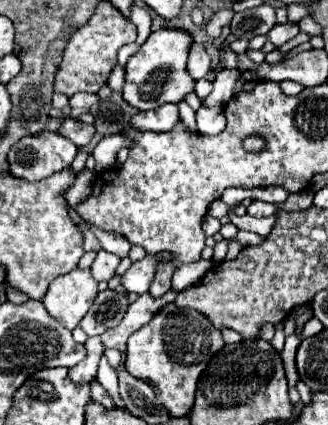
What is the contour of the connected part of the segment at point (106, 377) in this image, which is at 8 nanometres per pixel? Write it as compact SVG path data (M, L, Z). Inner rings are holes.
M101 356L100 369L98 369L96 378L113 398L115 406L117 408L125 408L125 404L123 404L123 400L119 394L118 375L110 366L105 356Z

